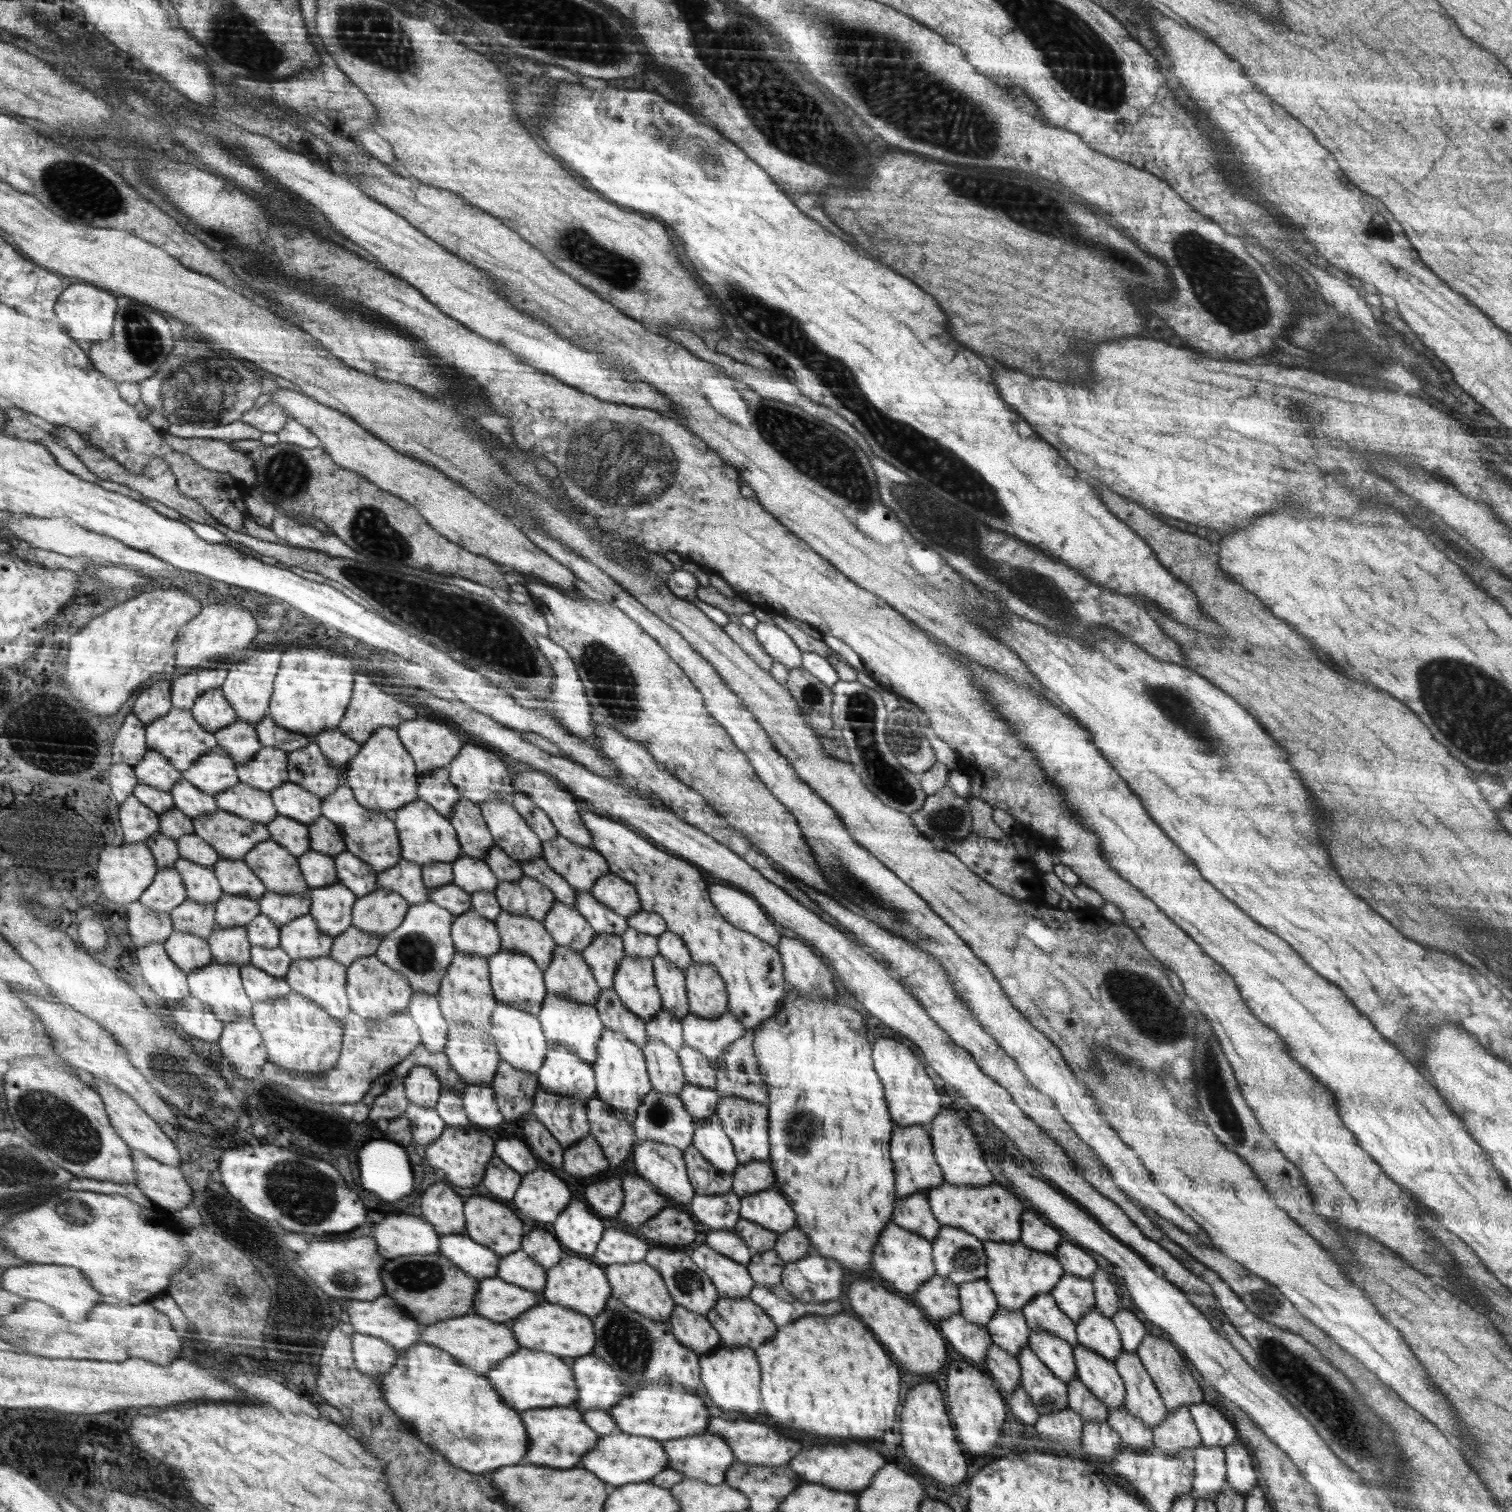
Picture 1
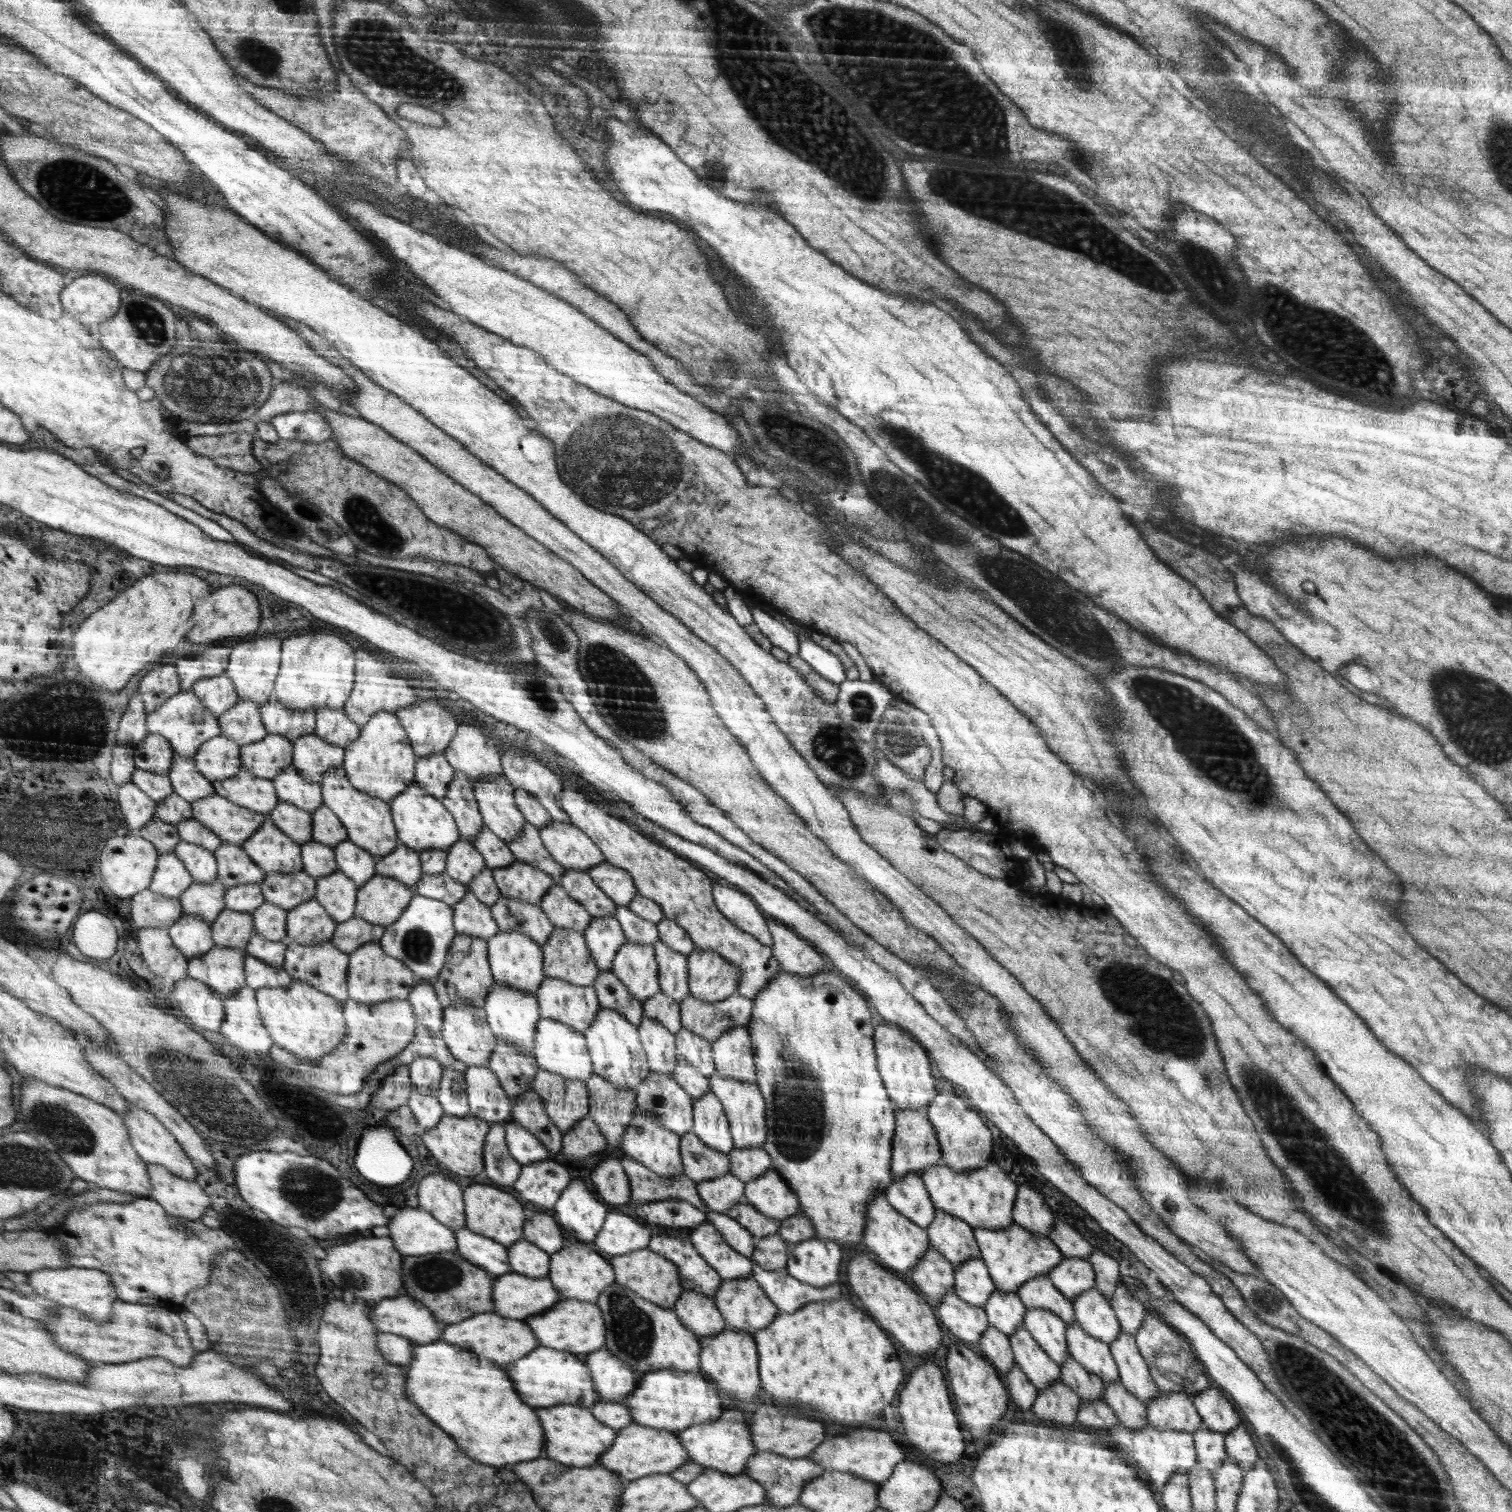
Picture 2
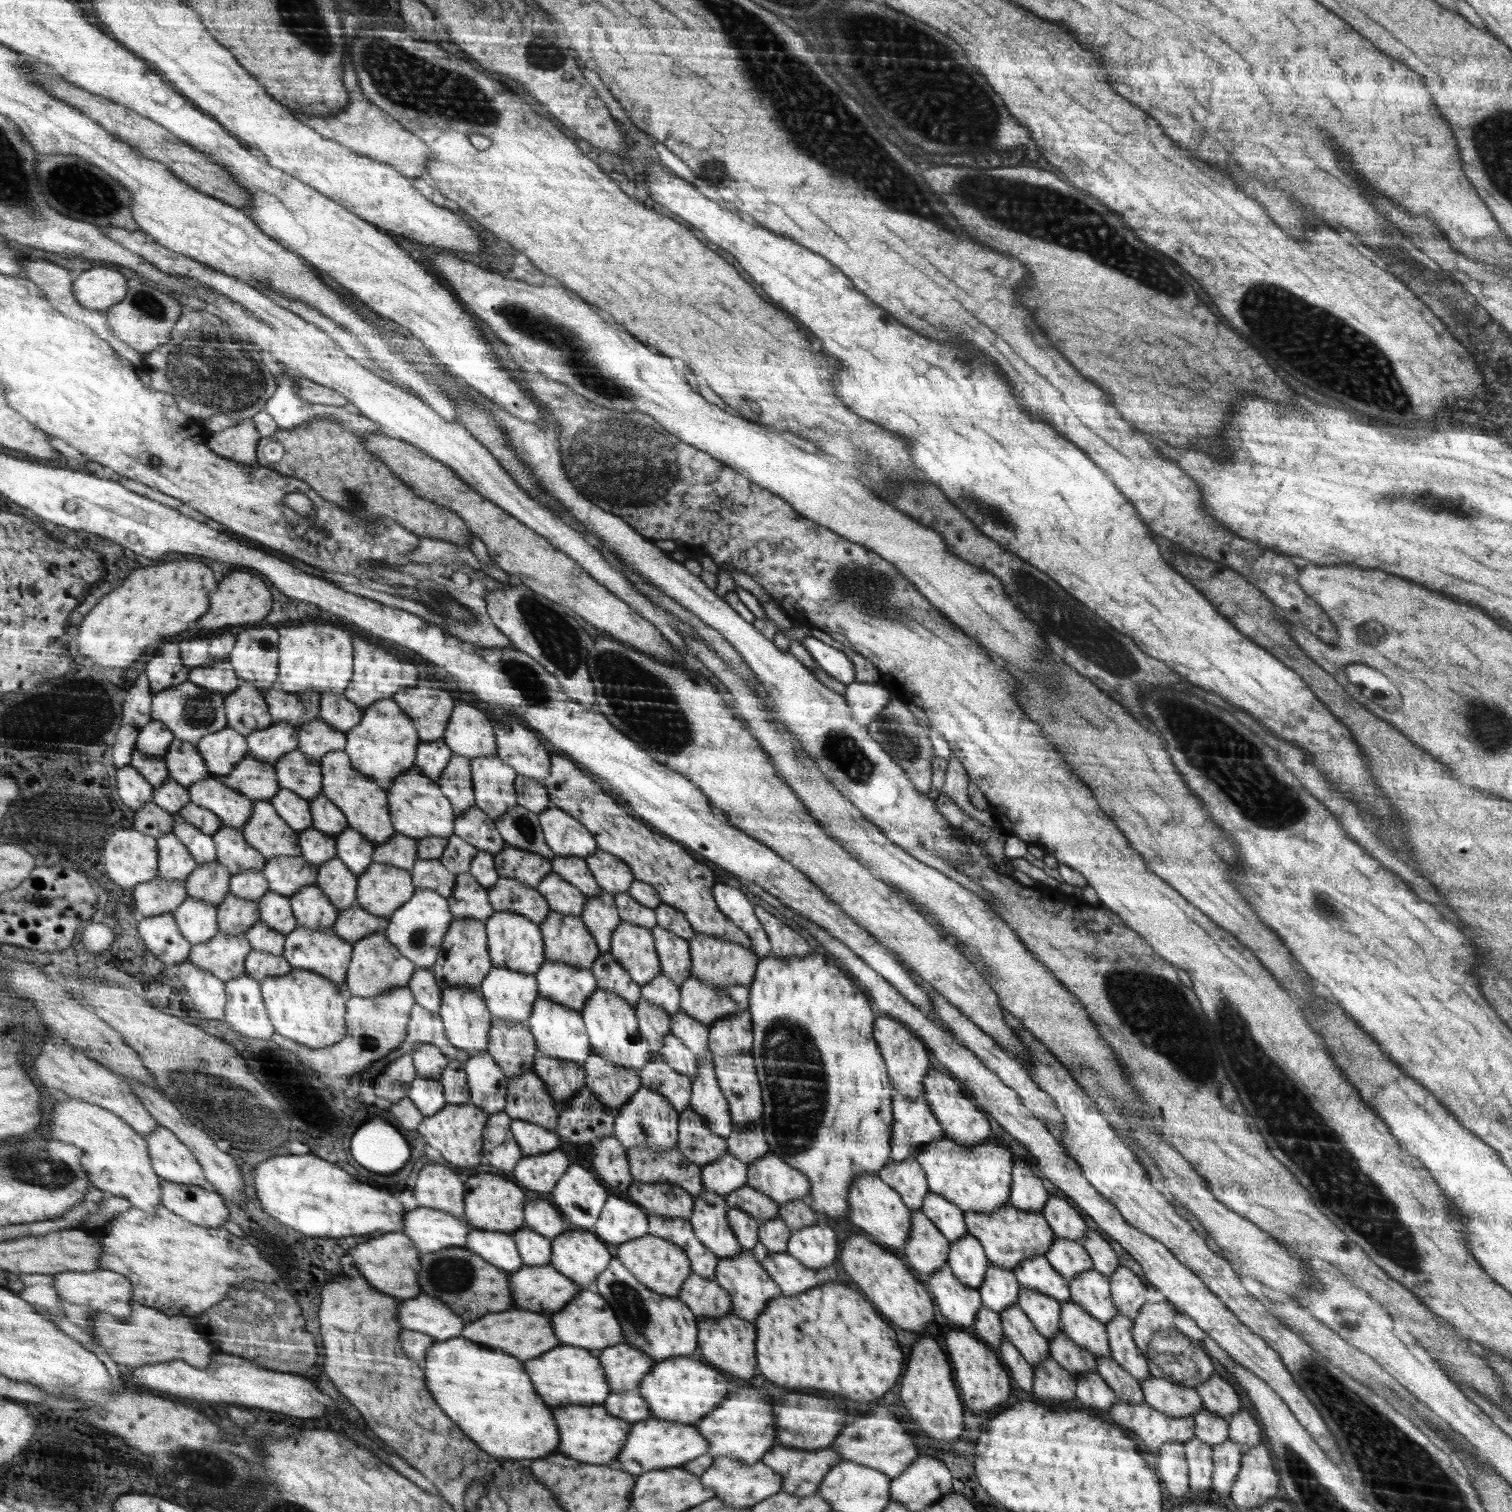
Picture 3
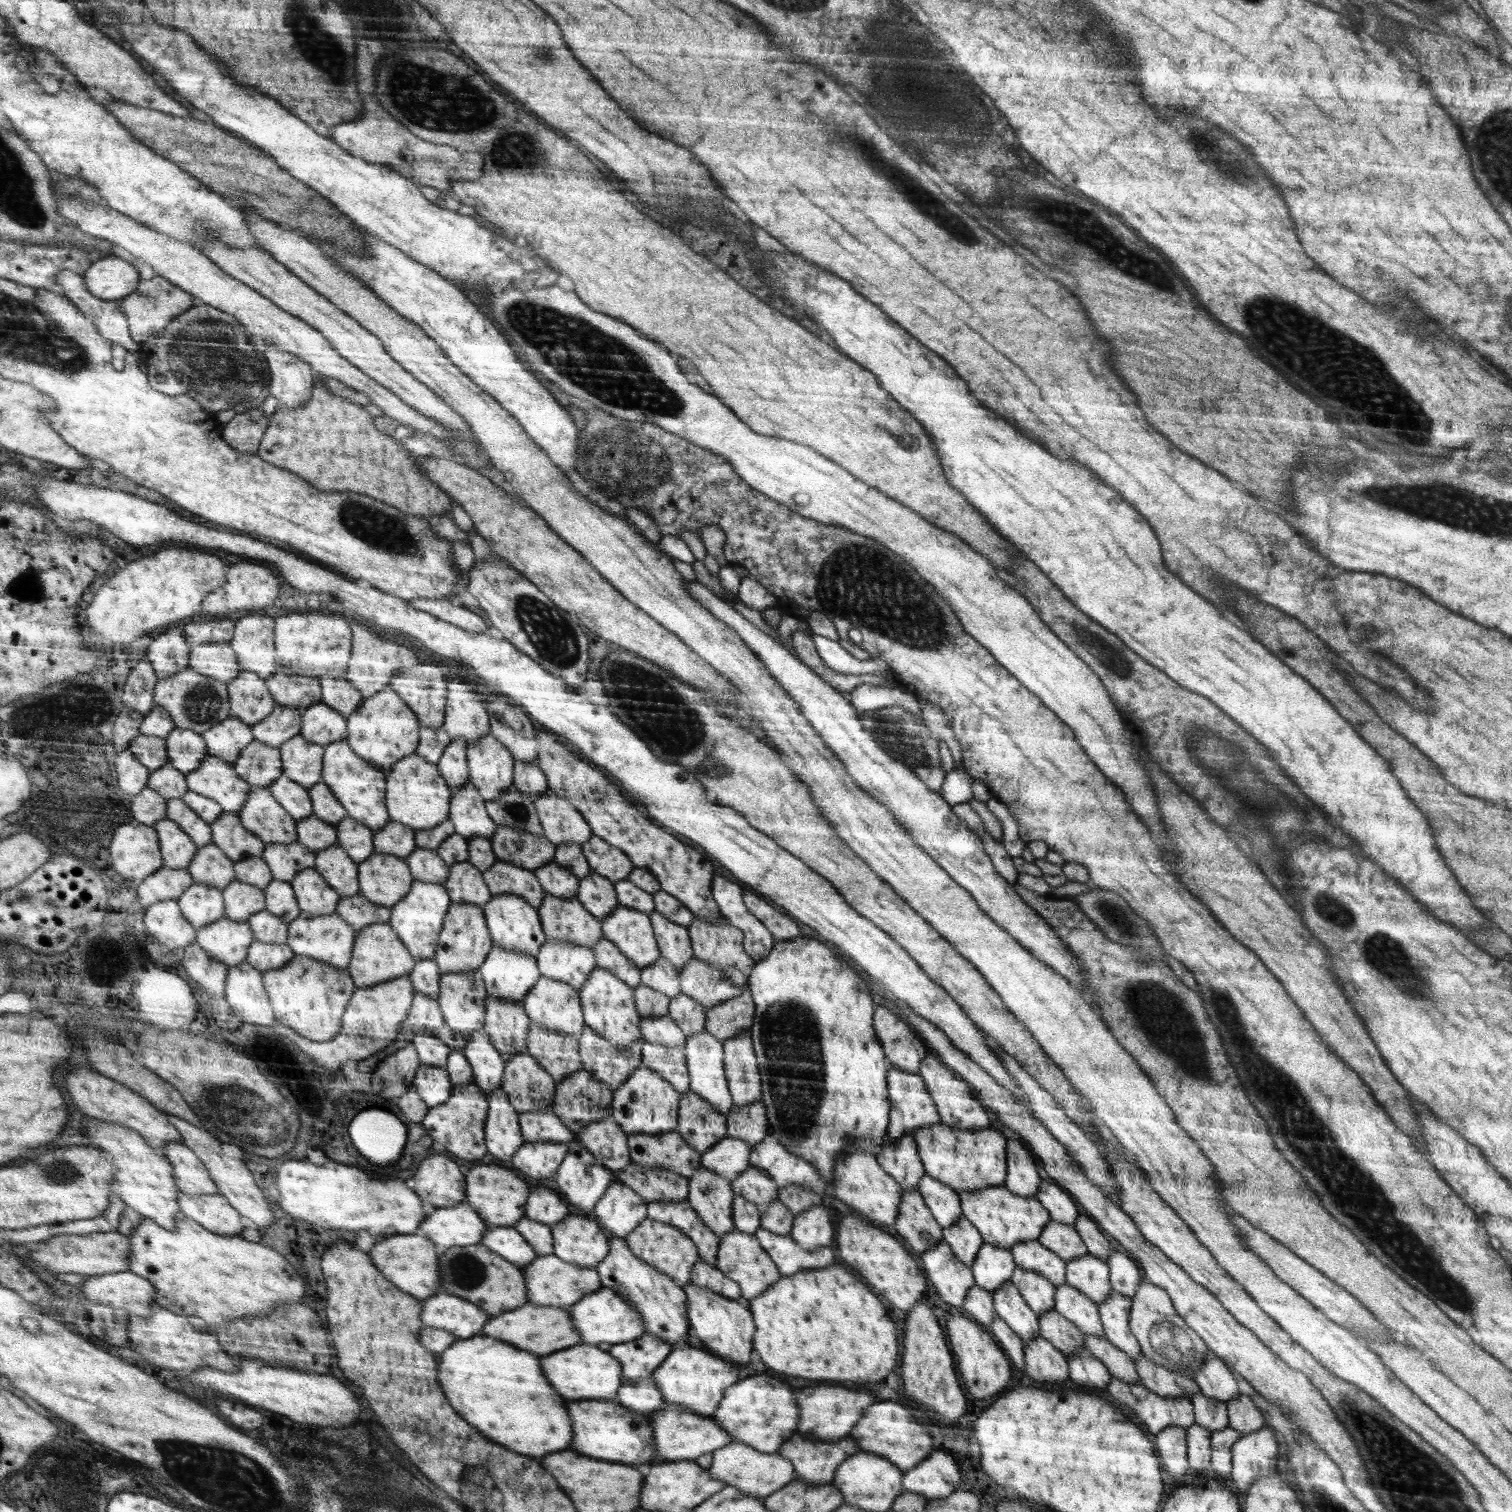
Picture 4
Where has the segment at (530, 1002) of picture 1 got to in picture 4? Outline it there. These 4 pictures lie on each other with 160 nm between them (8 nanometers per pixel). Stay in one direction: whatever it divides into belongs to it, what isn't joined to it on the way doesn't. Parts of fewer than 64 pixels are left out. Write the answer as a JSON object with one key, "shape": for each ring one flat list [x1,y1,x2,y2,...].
{"shape":[[498,894,482,907,486,913,487,925,490,927,494,945,512,952,518,952,518,954,528,954,535,959,539,956,539,950,548,940,542,930,539,912,526,899,514,894]]}

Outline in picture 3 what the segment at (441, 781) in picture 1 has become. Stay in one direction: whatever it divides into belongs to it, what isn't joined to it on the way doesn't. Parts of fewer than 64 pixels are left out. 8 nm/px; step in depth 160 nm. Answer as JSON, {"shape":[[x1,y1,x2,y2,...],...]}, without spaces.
{"shape":[[443,736,438,741,420,744,414,766,418,767,428,778,437,782,451,755,451,747,447,745]]}

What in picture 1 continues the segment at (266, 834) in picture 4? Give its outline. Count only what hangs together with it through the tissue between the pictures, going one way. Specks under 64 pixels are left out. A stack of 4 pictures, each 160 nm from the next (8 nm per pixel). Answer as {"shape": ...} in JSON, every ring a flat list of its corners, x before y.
{"shape":[[271,839,255,847,243,862,255,871,267,892,290,896,302,896,311,892,299,860,290,851,284,850,280,843]]}

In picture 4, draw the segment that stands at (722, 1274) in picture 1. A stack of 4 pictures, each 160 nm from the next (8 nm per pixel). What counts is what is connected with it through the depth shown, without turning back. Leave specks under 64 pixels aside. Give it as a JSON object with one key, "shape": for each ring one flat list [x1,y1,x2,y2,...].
{"shape":[[703,1164,689,1178,690,1194,686,1200,720,1239,734,1232,732,1211,734,1188,731,1182,718,1173,708,1170]]}

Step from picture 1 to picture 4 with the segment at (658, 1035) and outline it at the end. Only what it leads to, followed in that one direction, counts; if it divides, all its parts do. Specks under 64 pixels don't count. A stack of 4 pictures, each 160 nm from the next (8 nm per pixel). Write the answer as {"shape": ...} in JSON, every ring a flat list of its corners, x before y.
{"shape":[[662,956,654,965,641,970,641,982,654,990,666,993,670,999,681,993,679,971,674,970,672,964]]}

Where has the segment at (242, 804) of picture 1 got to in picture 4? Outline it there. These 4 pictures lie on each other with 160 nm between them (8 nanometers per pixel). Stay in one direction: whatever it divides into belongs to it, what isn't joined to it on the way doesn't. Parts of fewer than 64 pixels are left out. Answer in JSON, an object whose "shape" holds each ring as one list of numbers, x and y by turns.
{"shape":[[253,740,240,751,237,771,252,787,269,787,284,774,282,751]]}

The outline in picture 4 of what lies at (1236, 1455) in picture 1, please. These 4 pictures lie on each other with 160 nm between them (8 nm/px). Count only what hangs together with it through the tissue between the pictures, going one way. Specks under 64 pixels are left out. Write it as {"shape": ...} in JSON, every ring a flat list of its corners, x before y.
{"shape":[[1239,1394,1225,1402,1229,1416,1229,1427,1241,1435,1254,1434,1264,1423,1263,1413,1254,1405,1248,1395]]}

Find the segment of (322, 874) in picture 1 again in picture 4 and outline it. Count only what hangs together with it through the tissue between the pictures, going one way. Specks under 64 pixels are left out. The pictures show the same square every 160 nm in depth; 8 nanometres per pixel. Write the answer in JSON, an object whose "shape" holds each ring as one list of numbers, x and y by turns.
{"shape":[[312,814,308,818,300,819,298,840,305,844,312,854,318,854,320,850,337,844,337,828,318,820,316,815]]}

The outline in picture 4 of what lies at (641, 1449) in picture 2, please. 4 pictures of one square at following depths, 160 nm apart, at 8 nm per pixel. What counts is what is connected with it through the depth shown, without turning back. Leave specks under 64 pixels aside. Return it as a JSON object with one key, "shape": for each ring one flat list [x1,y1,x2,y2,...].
{"shape":[[662,1403,657,1411,652,1412,652,1426,655,1447,657,1448,655,1464,694,1461,706,1453,714,1453,715,1450,731,1444,731,1436,712,1416,701,1415,684,1407]]}

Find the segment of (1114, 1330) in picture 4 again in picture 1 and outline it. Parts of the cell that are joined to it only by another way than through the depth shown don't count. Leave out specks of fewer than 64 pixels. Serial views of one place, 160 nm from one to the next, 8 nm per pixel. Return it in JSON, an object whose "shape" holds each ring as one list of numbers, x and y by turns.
{"shape":[[1123,1350,1114,1364,1126,1384,1125,1407,1129,1414,1138,1417,1151,1429,1160,1424,1168,1413,1167,1408,1137,1353]]}

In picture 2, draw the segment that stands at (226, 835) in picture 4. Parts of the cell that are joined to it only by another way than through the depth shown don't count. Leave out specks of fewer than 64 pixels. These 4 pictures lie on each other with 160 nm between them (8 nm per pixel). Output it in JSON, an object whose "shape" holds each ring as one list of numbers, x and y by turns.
{"shape":[[224,843,215,854,219,860,219,879,227,886,227,890,238,885,260,883,266,878,263,867,252,862,251,856,240,845]]}

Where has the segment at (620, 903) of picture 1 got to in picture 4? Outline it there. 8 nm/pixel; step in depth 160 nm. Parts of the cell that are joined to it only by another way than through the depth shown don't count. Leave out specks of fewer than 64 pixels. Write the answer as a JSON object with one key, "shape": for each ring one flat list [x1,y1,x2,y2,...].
{"shape":[[598,836,583,844,582,850,591,870,614,884,626,880,635,869,630,856]]}

